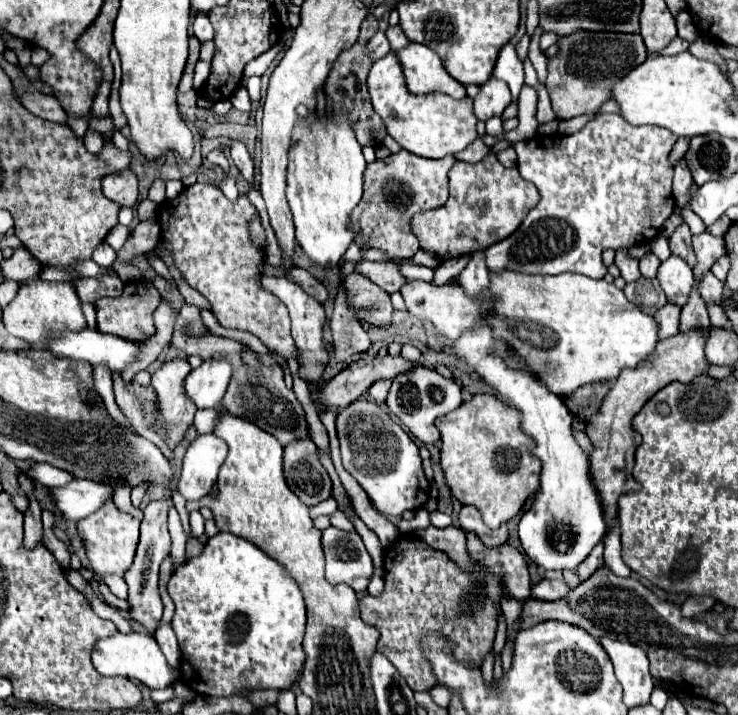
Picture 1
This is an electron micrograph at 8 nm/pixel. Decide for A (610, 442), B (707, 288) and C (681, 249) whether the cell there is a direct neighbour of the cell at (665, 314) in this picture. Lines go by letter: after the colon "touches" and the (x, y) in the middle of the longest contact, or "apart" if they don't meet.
A: touches (669, 336)
B: apart
C: apart

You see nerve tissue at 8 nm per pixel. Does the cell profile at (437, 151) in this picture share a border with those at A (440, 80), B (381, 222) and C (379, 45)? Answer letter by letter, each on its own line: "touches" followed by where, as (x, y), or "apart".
A: touches (427, 92)
B: touches (423, 156)
C: touches (382, 57)

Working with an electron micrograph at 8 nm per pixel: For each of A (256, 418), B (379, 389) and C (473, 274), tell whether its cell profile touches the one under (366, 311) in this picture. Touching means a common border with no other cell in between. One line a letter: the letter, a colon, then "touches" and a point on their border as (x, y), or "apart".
A: apart
B: apart
C: apart

